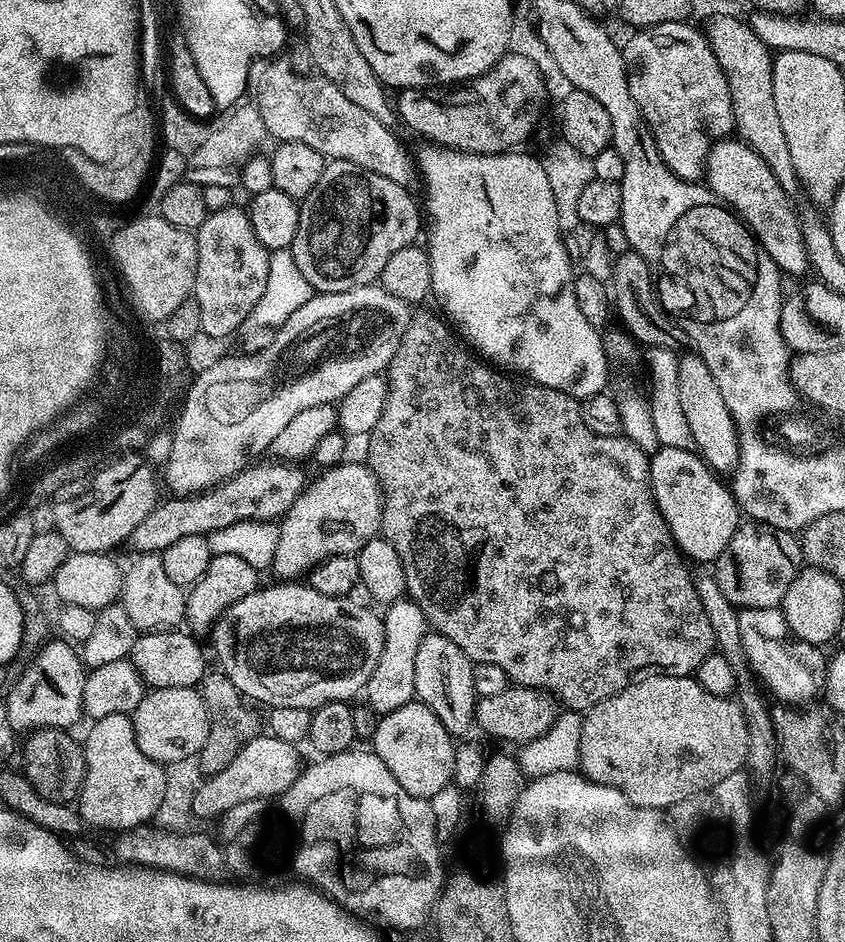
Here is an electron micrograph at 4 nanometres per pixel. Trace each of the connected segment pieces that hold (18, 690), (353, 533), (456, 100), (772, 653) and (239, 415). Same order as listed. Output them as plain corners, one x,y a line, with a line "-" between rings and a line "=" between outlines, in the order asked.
62,638
47,641
35,655
33,670
26,671
4,698
12,731
24,734
38,728
71,729
84,716
87,667
79,651
=
345,462
326,468
323,475
305,487
294,506
279,521
278,550
270,565
281,581
296,582
311,573
323,560
356,556
381,531
384,518
384,489
367,463
=
516,50
509,51
489,72
484,72
463,86
456,86
445,98
440,90
417,90
405,88
395,97
394,112
400,115
402,123
413,128
422,136
429,136
435,145
454,148
457,152
477,152
489,156
495,152
507,152
521,147
520,144
540,124
544,112
544,76
540,68
528,56
519,56
=
738,615
738,630
742,634
742,646
746,650
751,671
777,696
777,701
791,706
811,705
813,703
811,700
816,695
818,697
821,695
824,679
828,673
825,649
805,640
797,640
788,634
772,636
771,630
756,624
752,616
755,615
=
379,283
367,284
345,292
313,294
306,306
298,306
286,322
275,329
272,341
253,356
224,354
212,368
203,369
196,381
189,383
182,400
184,410
172,436
173,453
167,468
174,469
181,493
195,494
229,480
247,468
263,452
271,449
274,438
286,430
294,414
310,410
310,406
336,404
350,394
362,378
383,373
394,358
414,312
407,301
390,294

